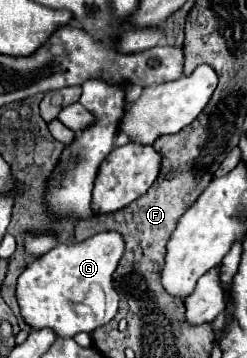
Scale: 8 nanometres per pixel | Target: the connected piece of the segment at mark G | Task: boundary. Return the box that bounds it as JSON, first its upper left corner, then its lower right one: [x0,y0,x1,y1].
[17,232,125,338]

